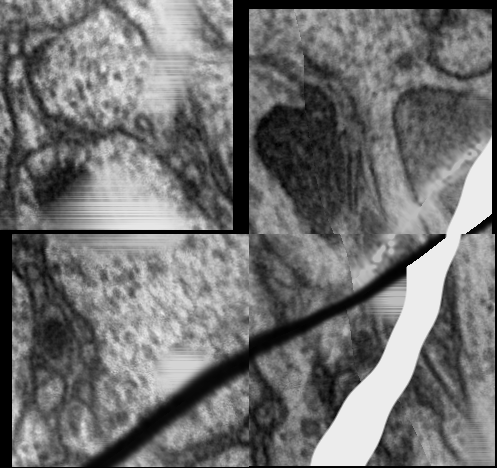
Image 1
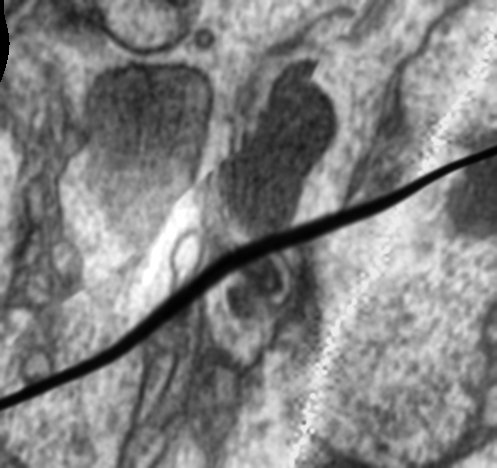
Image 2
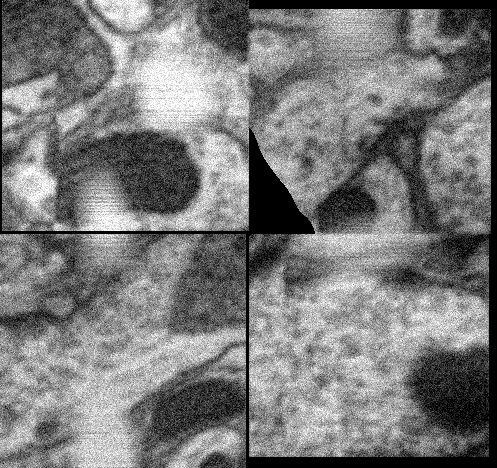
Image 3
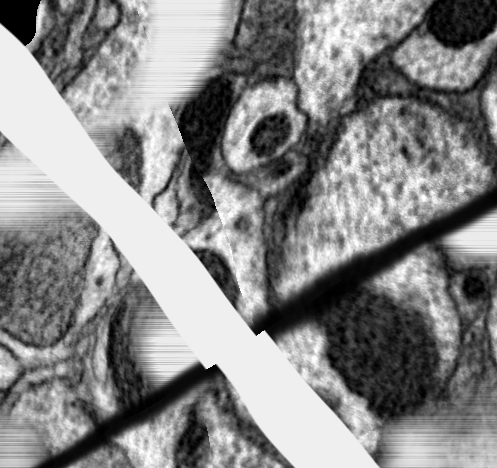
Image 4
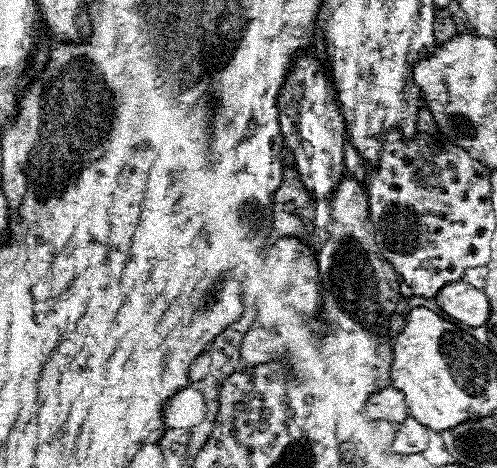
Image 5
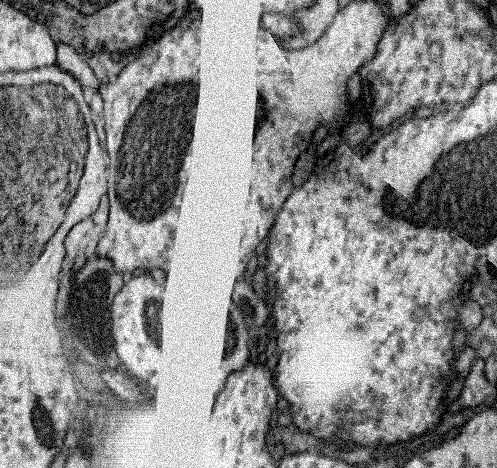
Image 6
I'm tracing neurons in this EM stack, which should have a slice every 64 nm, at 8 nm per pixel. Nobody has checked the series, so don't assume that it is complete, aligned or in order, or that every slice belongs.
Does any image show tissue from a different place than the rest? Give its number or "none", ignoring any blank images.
5

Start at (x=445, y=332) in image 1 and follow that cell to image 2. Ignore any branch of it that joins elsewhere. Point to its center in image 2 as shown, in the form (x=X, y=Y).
(x=165, y=339)

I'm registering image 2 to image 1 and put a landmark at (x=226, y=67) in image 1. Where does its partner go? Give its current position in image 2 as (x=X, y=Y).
(x=350, y=62)

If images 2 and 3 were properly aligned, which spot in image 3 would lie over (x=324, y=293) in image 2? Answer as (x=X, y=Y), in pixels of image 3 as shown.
(x=266, y=279)

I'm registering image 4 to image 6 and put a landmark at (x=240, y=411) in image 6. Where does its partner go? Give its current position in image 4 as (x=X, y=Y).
(x=324, y=79)

